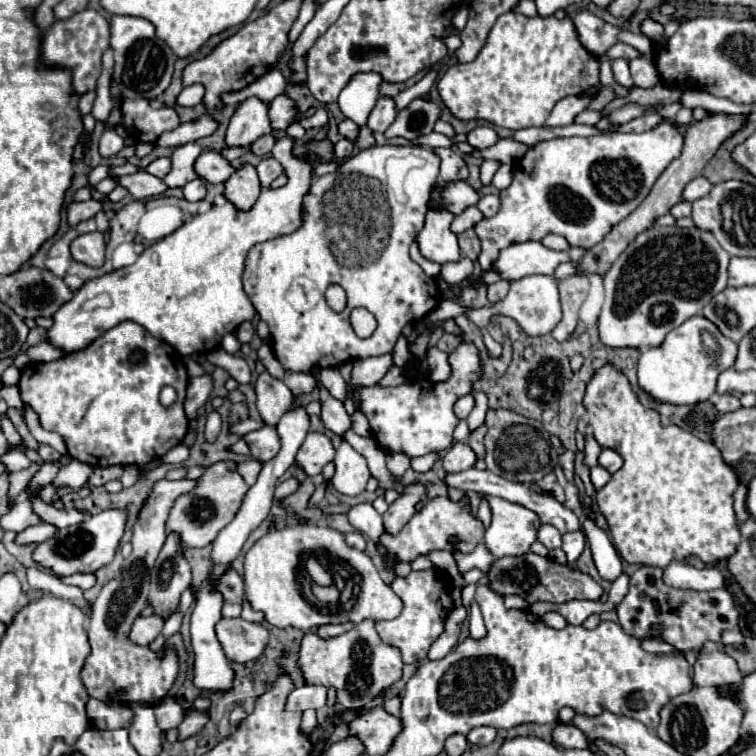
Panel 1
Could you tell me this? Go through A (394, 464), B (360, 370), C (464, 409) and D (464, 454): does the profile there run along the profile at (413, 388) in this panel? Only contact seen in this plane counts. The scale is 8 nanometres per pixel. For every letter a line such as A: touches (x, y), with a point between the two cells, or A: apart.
A: touches (399, 452)
B: touches (365, 385)
C: touches (454, 403)
D: touches (447, 449)

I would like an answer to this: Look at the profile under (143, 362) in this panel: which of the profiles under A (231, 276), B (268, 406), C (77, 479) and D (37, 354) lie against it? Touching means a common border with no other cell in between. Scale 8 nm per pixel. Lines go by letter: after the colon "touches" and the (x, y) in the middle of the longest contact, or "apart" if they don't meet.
A: touches (138, 324)
B: apart
C: touches (82, 461)
D: touches (48, 361)

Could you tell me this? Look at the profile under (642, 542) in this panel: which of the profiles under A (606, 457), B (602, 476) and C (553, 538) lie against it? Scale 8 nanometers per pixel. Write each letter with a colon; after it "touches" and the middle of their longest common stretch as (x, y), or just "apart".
A: touches (619, 455)
B: touches (606, 483)
C: apart

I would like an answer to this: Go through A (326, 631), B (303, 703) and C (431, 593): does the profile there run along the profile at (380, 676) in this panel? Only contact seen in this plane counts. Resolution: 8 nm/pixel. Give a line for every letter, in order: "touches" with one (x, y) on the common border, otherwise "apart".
A: touches (333, 636)
B: touches (317, 684)
C: touches (388, 643)

